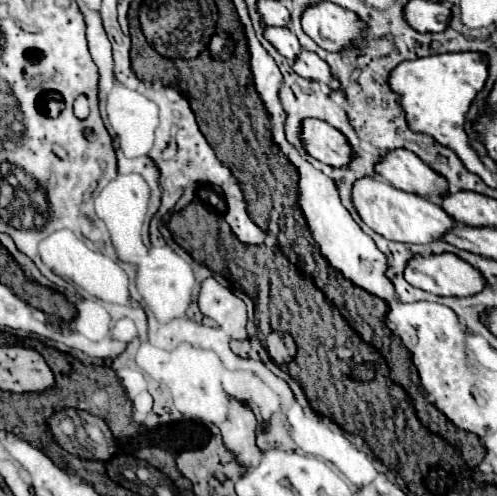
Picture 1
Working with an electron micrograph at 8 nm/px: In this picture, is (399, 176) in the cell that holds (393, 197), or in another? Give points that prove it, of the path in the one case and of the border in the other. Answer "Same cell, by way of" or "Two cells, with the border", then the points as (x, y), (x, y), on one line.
Two cells, with the border (374, 173), (380, 174), (389, 184), (399, 188), (399, 190), (437, 200)

